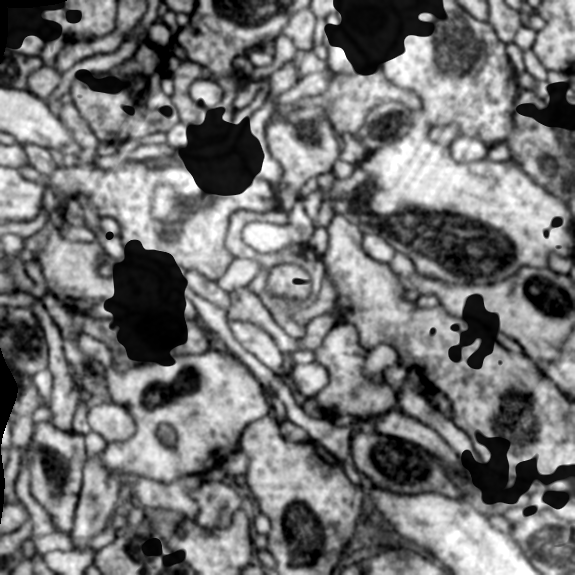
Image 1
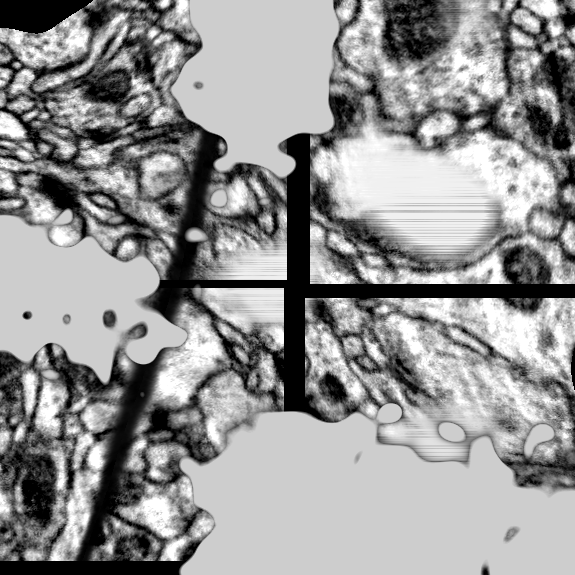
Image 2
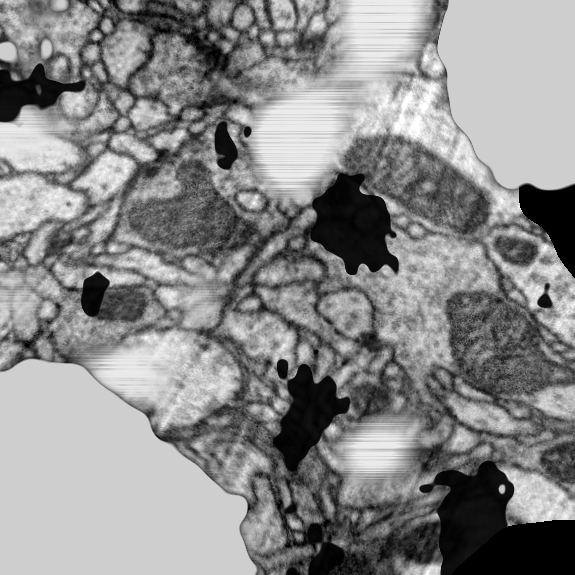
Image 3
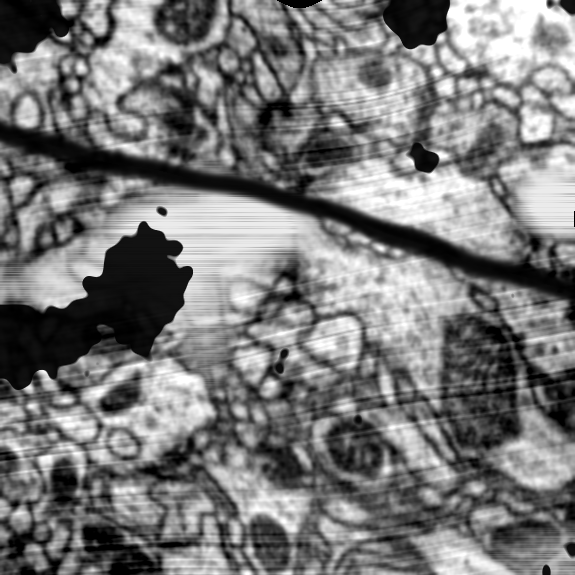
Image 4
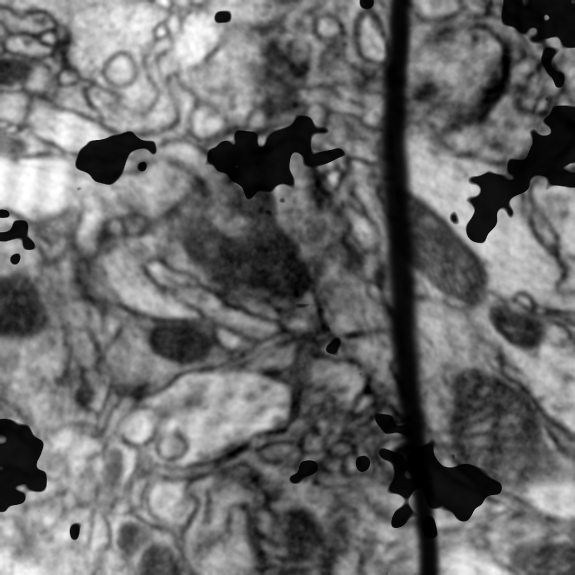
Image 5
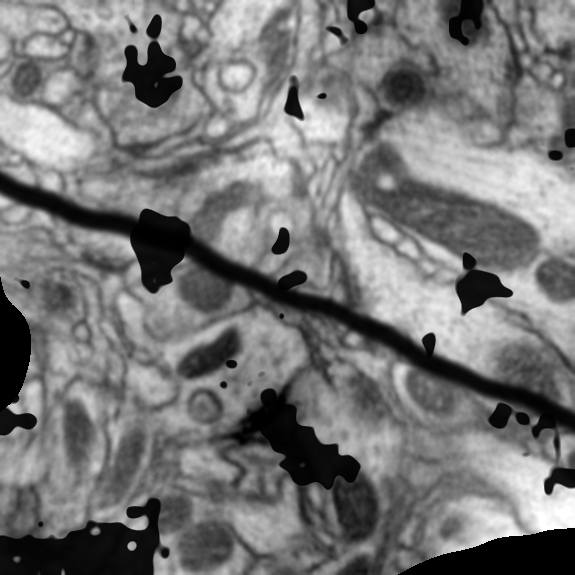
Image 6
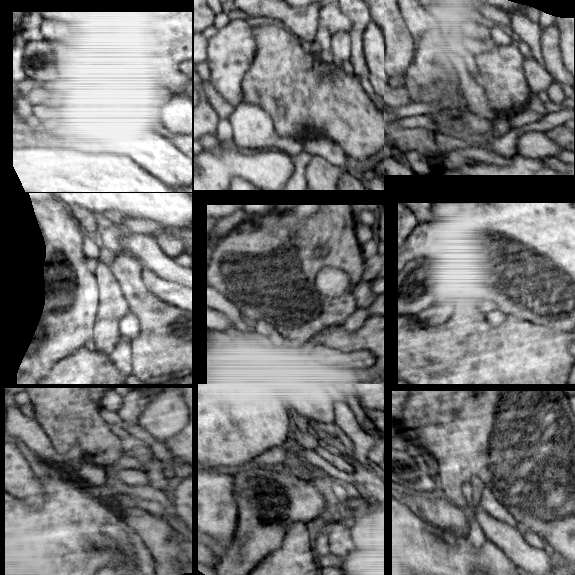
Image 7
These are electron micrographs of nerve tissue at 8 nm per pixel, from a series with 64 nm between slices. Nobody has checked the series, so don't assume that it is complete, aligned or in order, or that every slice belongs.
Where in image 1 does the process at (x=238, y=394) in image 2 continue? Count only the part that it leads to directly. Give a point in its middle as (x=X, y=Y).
(x=313, y=508)

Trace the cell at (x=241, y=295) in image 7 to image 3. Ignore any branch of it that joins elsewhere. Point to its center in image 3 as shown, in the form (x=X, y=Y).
(x=211, y=176)

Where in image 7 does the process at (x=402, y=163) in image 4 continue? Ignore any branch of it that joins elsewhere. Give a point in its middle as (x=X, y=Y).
(x=536, y=145)

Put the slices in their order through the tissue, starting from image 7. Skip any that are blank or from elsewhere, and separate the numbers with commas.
7, 3, 5, 4, 6, 1, 2

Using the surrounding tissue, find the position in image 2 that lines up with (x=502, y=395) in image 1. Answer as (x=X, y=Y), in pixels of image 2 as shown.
(x=484, y=396)

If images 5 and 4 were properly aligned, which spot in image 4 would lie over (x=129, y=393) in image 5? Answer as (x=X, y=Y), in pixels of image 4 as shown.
(x=67, y=392)

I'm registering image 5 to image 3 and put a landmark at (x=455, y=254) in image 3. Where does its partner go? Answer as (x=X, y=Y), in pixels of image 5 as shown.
(x=458, y=323)

